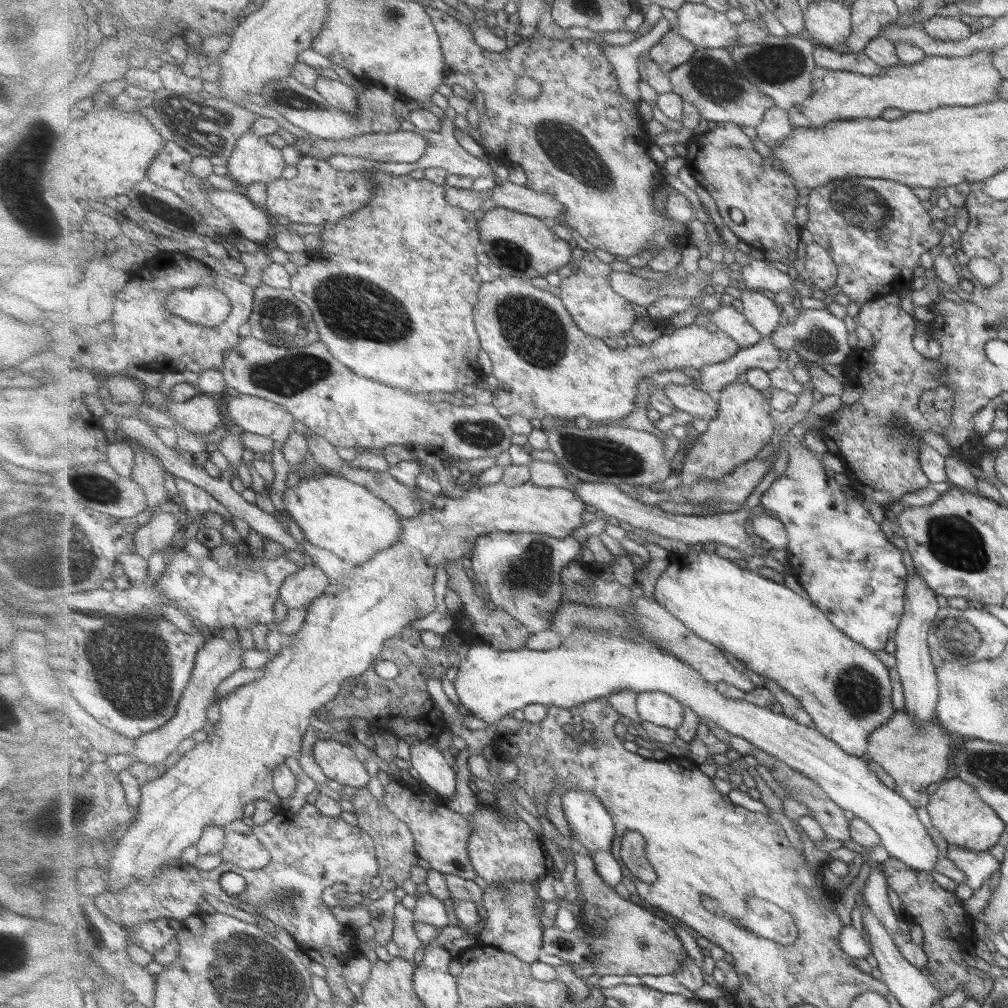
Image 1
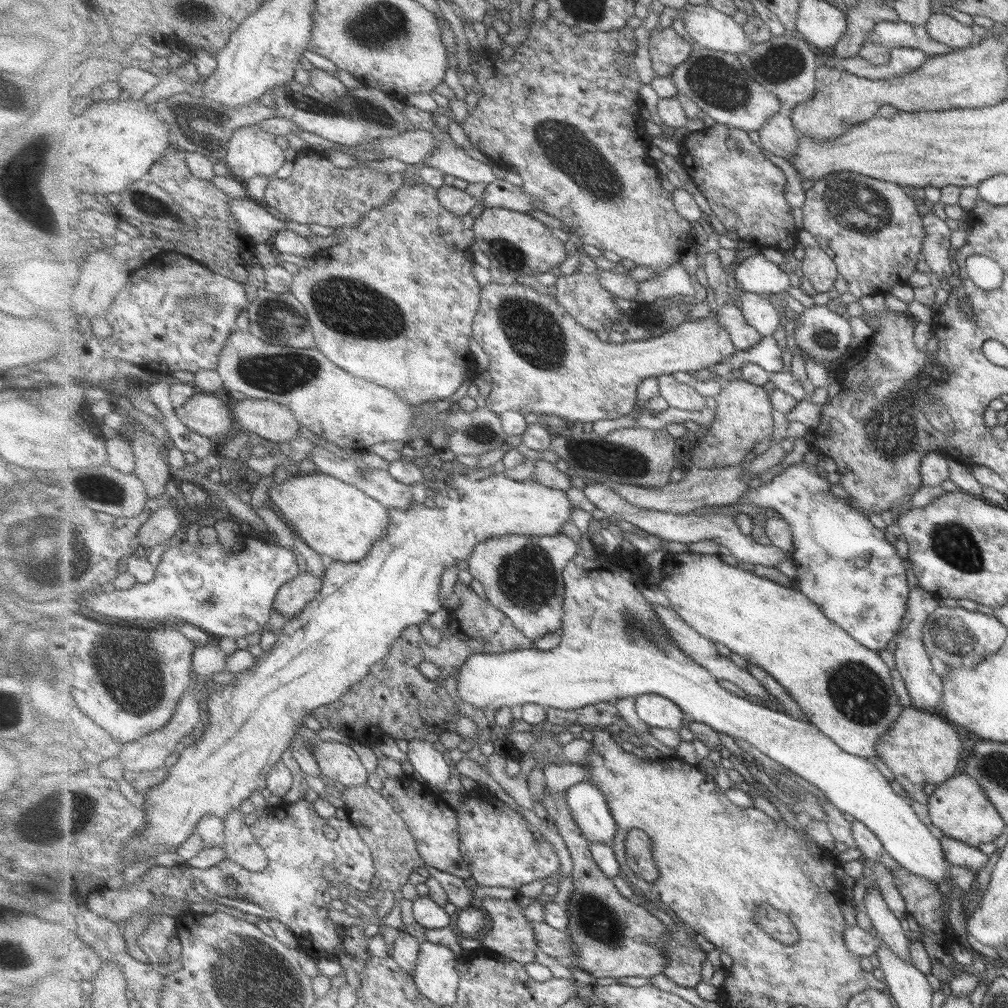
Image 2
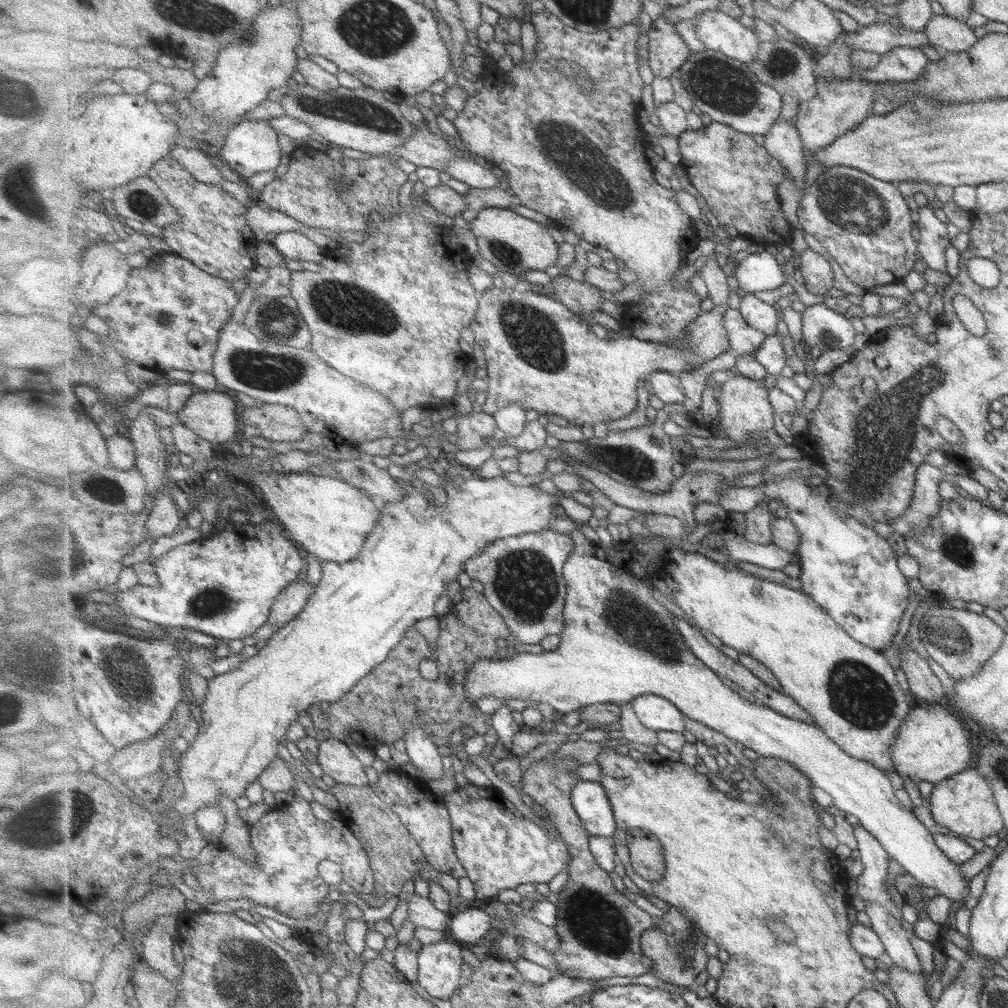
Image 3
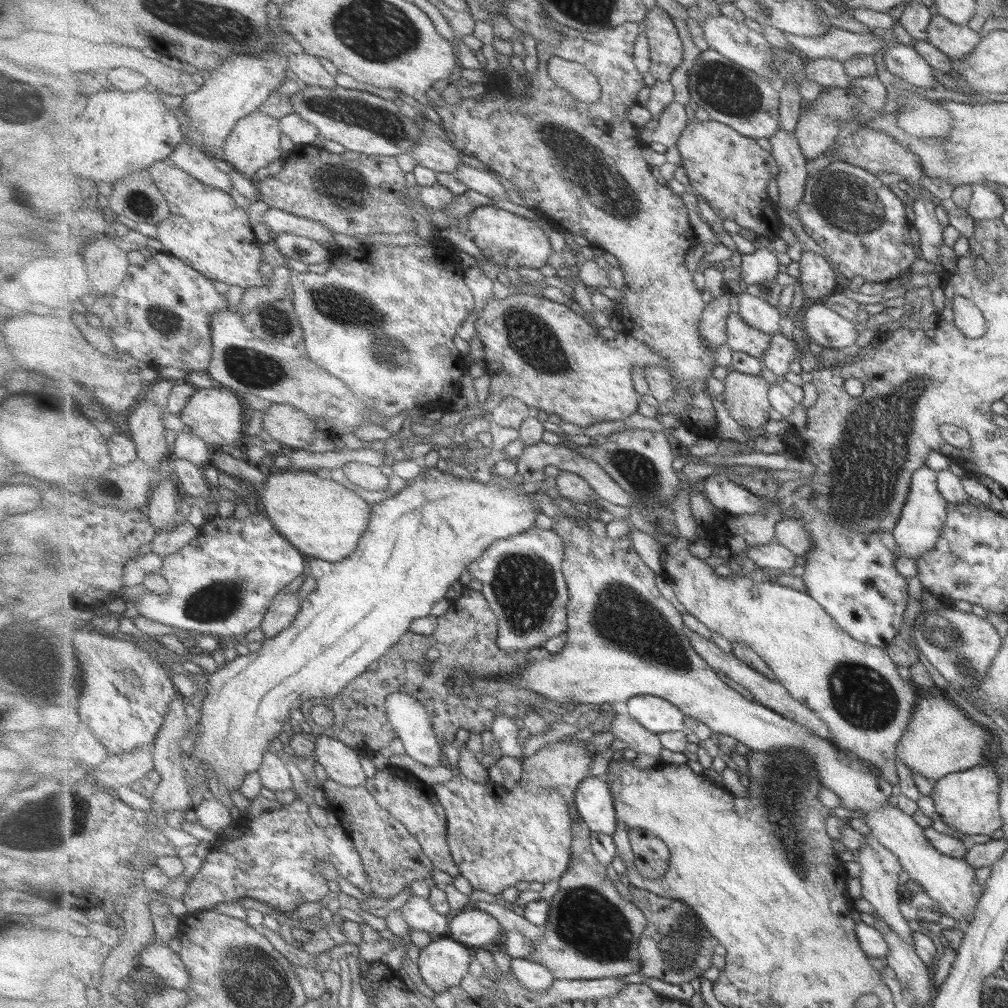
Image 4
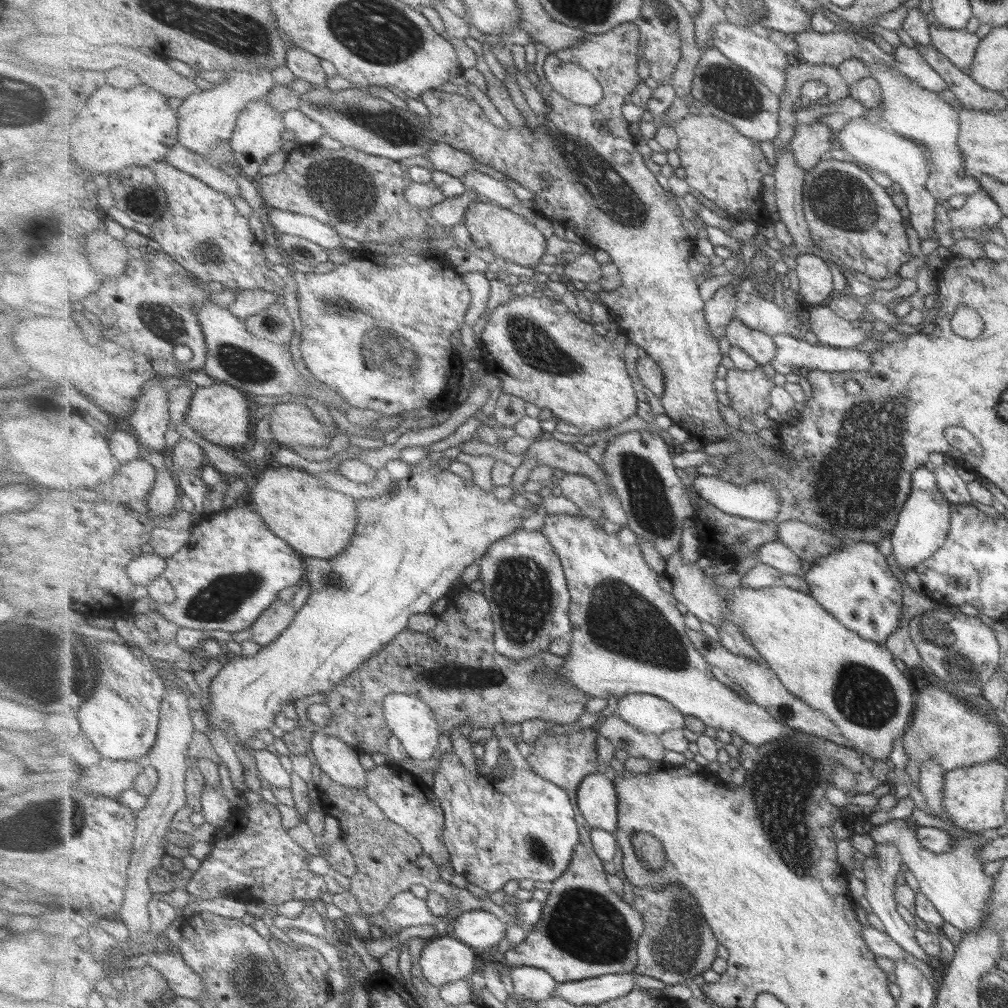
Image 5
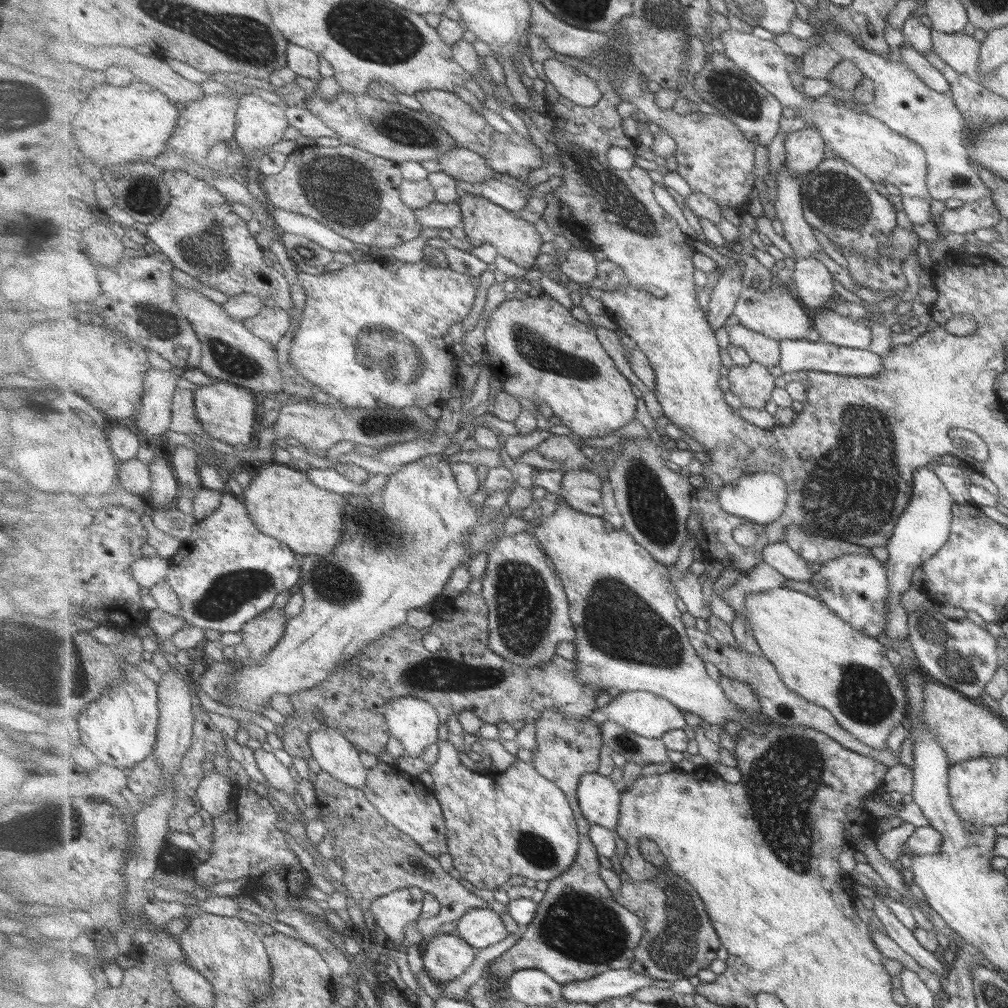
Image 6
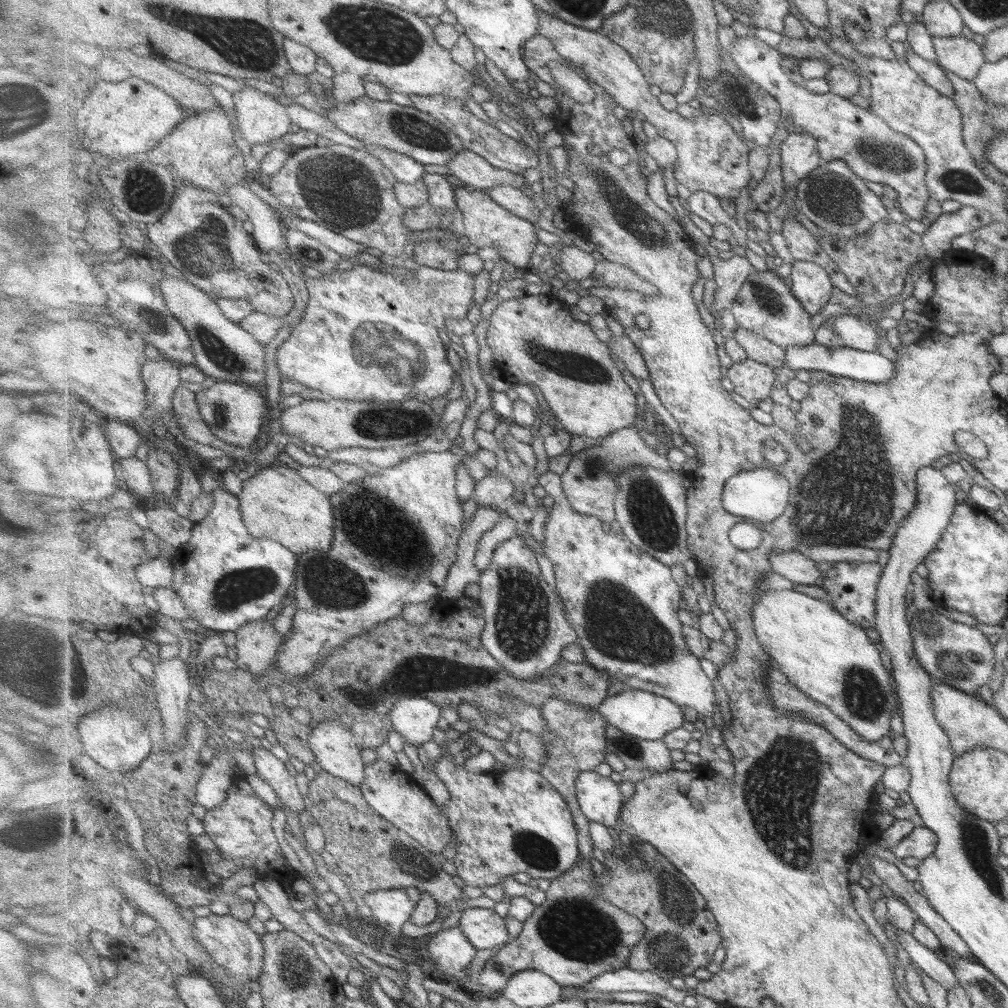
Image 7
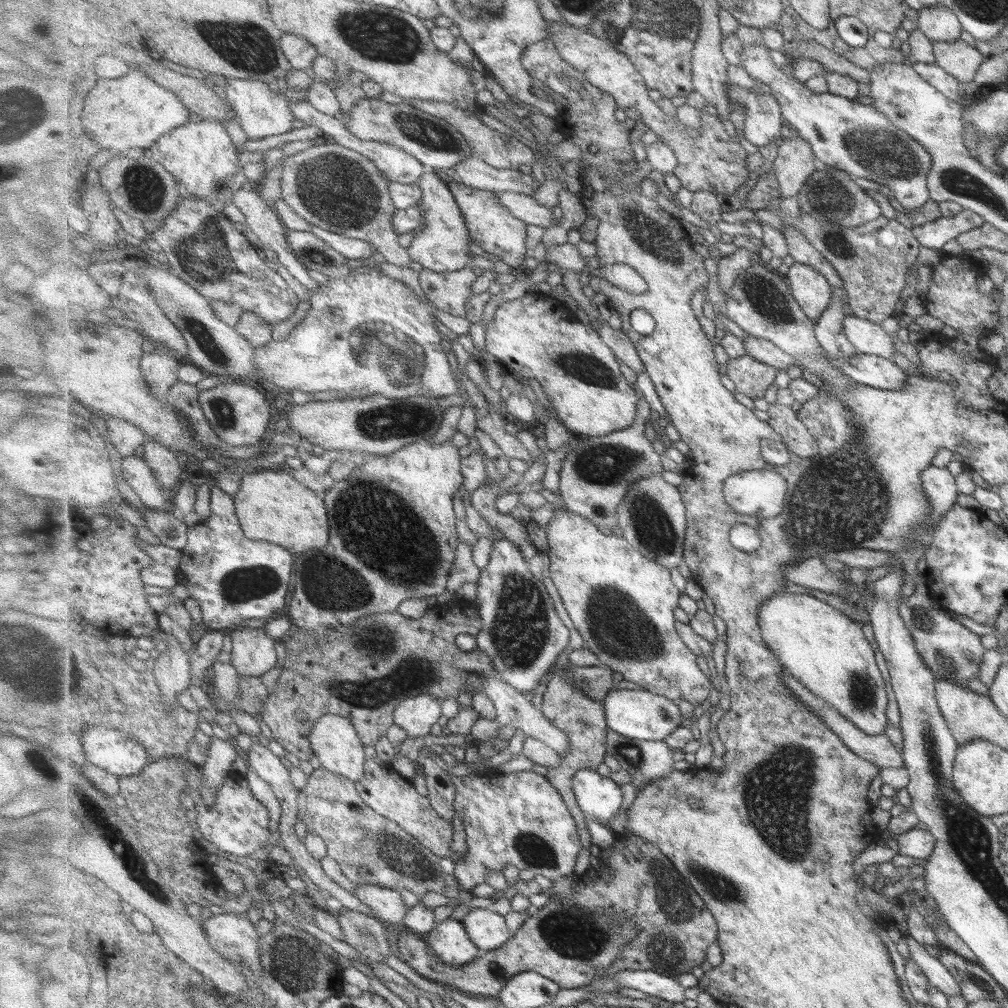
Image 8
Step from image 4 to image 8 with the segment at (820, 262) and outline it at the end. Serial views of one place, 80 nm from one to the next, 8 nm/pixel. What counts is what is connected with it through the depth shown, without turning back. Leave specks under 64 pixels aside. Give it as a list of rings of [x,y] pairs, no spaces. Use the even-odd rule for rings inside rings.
[[[797,262],[790,266],[787,280],[795,301],[810,320],[817,322],[833,299],[834,286],[815,268]]]

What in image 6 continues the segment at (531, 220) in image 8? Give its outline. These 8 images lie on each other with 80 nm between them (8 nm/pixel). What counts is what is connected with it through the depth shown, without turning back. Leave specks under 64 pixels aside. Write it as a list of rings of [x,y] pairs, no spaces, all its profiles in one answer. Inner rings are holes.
[[[496,179],[486,180],[481,184],[477,184],[476,188],[476,192],[478,192],[480,196],[494,201],[495,204],[511,212],[516,212],[519,216],[521,210],[525,208],[525,204],[527,204],[526,194],[516,187]]]

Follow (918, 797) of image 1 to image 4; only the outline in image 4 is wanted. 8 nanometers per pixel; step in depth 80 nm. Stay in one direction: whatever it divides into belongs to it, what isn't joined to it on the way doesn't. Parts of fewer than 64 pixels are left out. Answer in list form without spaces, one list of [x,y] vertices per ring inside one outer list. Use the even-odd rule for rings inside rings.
[[[939,694],[937,698],[927,698],[925,695],[918,699],[914,715],[899,741],[896,757],[903,760],[911,771],[935,783],[945,776],[975,767],[977,762],[983,760],[990,744],[991,736],[985,734],[979,724],[965,718],[957,706],[945,698],[939,698]]]

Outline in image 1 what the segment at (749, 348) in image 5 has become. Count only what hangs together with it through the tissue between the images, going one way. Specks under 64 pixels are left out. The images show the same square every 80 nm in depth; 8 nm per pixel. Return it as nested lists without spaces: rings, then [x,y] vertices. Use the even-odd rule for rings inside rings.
[[[722,305],[714,311],[710,311],[710,326],[718,331],[725,332],[733,338],[742,348],[755,346],[762,340],[762,334],[755,329],[743,312],[737,312],[733,306]]]

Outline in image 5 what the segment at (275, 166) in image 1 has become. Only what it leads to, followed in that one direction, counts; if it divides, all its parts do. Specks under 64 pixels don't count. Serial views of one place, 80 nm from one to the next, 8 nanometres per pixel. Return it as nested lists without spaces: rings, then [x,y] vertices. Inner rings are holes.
[[[252,100],[240,115],[234,136],[230,142],[233,145],[236,165],[241,174],[258,179],[262,165],[270,156],[277,154],[282,149],[285,128],[283,112],[277,112],[272,106],[268,105],[266,100]]]

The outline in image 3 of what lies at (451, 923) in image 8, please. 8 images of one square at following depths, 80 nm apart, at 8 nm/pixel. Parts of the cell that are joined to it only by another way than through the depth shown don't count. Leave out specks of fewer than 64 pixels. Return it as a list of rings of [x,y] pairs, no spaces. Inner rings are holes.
[[[455,940],[422,945],[416,982],[433,998],[450,998],[462,987],[463,945]]]

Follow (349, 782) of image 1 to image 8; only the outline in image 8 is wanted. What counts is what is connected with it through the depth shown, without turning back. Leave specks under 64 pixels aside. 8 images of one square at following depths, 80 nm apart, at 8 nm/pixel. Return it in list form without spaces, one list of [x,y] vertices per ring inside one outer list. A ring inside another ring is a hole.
[[[331,713],[318,718],[310,731],[310,749],[320,761],[320,767],[356,784],[363,779],[367,762],[363,741],[359,739],[358,731],[348,717]]]

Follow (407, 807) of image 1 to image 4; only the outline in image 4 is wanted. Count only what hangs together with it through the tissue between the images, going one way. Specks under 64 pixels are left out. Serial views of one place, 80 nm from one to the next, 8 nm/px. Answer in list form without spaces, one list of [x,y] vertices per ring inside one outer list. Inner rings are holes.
[[[387,766],[367,780],[365,786],[379,805],[405,825],[411,835],[418,837],[423,852],[430,857],[435,869],[446,872],[452,879],[461,875],[462,870],[452,855],[448,841],[446,812],[431,785],[419,780],[413,772]]]

